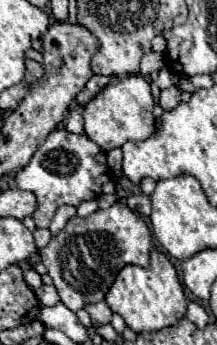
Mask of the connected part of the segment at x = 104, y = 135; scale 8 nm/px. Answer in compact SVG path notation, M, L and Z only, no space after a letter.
M143 76L117 78L85 106L83 112L85 134L105 152L109 152L111 148L119 148L129 140L147 140L155 128L153 126L155 116L151 110L153 110L153 96L149 82Z

